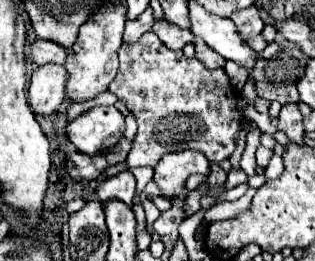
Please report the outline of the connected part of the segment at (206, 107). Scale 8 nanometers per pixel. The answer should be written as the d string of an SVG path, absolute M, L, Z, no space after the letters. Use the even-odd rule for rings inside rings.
M152 31L144 33L140 41L132 45L124 43L118 49L118 55L118 75L110 83L108 91L126 103L138 121L138 133L134 137L134 147L126 159L128 169L106 179L96 189L100 201L120 199L132 205L132 199L136 195L136 177L130 171L132 167L154 169L164 153L176 153L184 149L204 153L210 163L222 163L236 149L244 121L248 123L250 131L258 129L258 125L246 119L246 115L236 107L238 93L230 87L230 79L224 69L210 71L196 57L186 59L182 51L168 49ZM218 107L222 111L216 111Z

